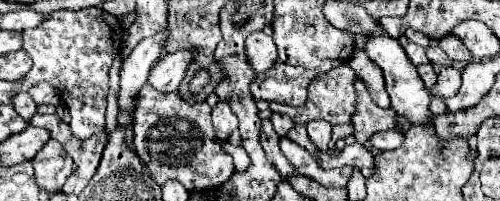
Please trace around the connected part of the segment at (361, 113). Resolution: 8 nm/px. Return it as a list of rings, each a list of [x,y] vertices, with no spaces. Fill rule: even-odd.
[[[356,79],[356,89],[360,91],[360,101],[356,107],[356,117],[352,117],[354,139],[358,143],[366,143],[374,133],[396,129],[396,113],[392,109],[380,109],[366,93],[360,79]]]

